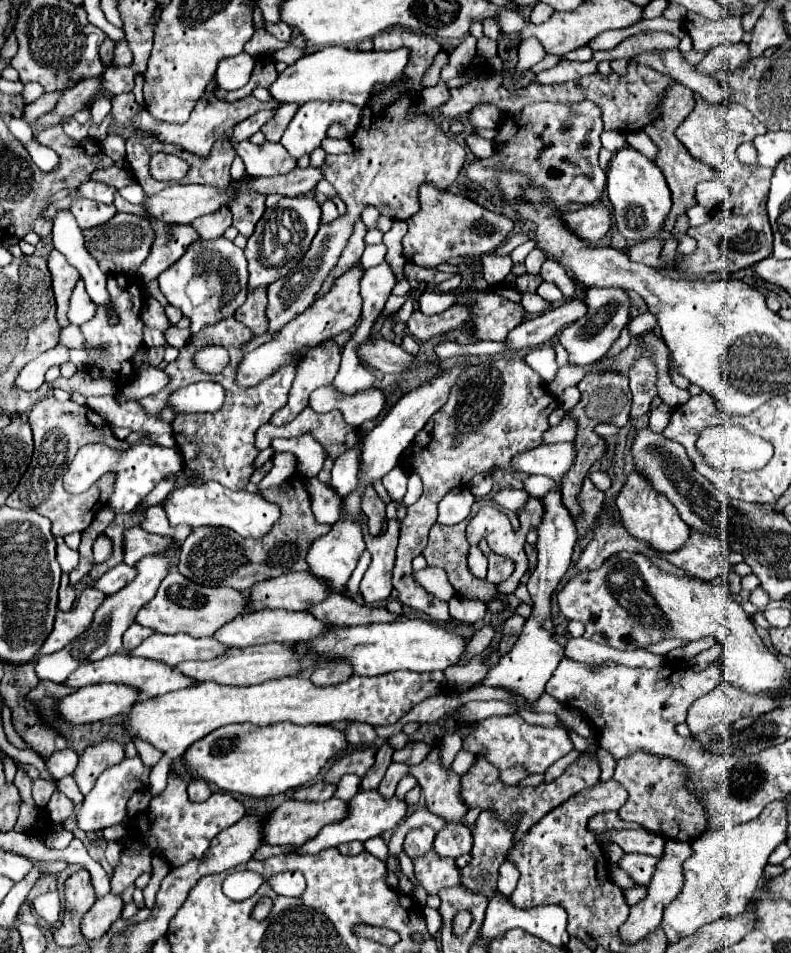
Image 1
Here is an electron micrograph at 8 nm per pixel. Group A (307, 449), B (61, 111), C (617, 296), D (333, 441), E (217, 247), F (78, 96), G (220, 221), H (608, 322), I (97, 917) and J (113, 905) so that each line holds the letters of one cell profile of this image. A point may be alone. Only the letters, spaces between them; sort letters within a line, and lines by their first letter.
A
B F
C H
D
E
G
I J

